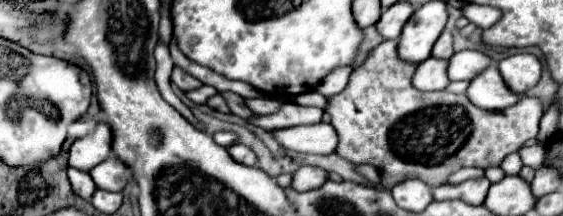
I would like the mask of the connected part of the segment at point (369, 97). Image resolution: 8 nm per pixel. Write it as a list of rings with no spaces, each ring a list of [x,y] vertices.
[[[385,40],[381,46],[369,52],[365,62],[357,66],[349,84],[343,92],[329,96],[325,104],[325,112],[331,116],[331,124],[339,134],[337,154],[353,164],[371,164],[381,174],[381,186],[391,190],[395,184],[407,178],[419,178],[431,188],[441,186],[449,180],[453,172],[463,166],[491,168],[499,166],[503,158],[511,152],[517,152],[527,140],[537,136],[539,120],[543,116],[543,106],[537,98],[523,96],[515,106],[505,108],[503,112],[481,110],[473,106],[465,94],[451,94],[447,90],[439,92],[419,92],[411,86],[411,76],[415,72],[415,64],[407,64],[397,58],[397,40]]]

